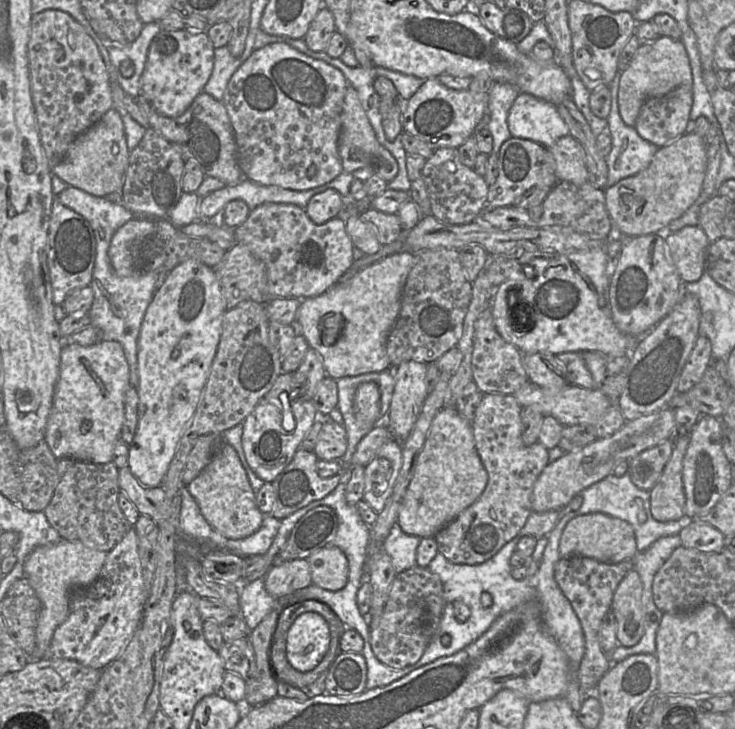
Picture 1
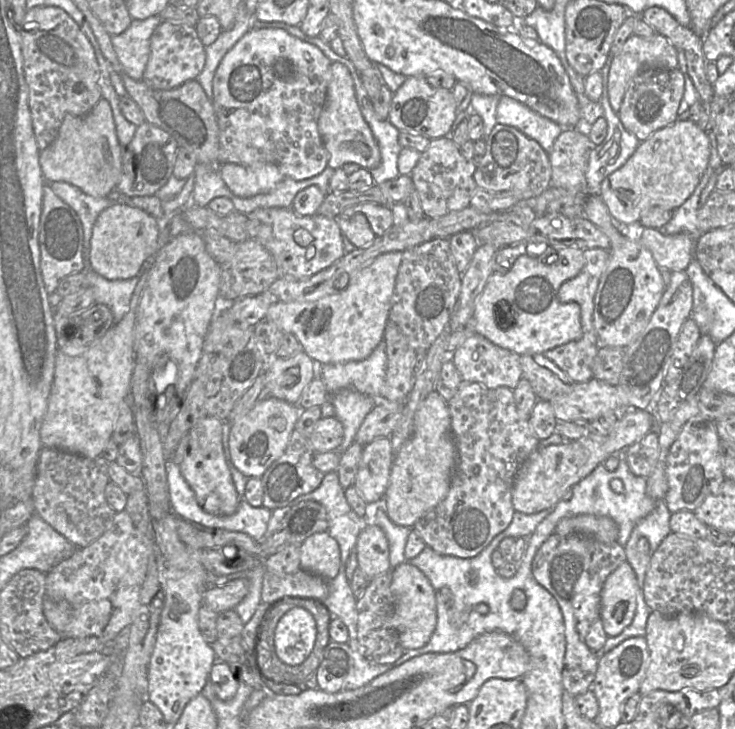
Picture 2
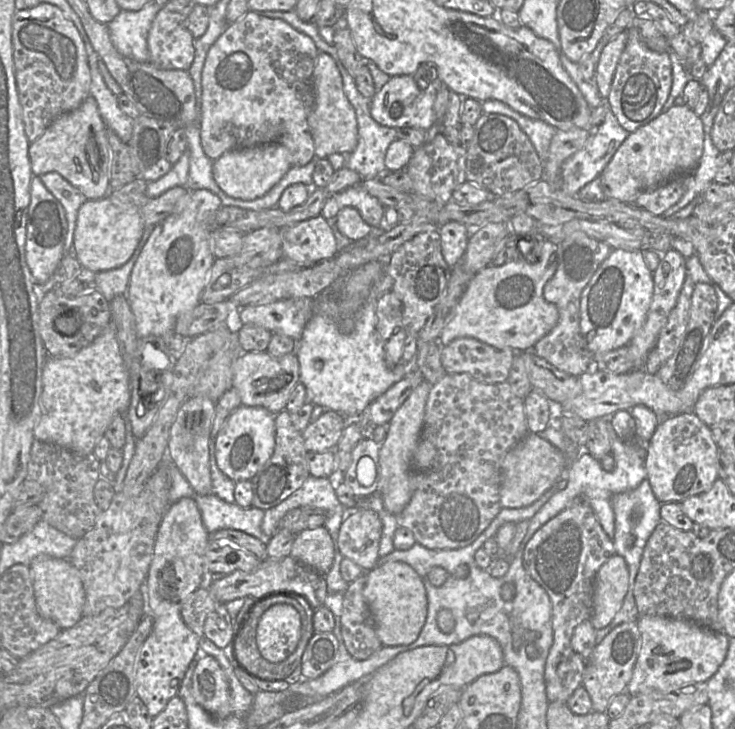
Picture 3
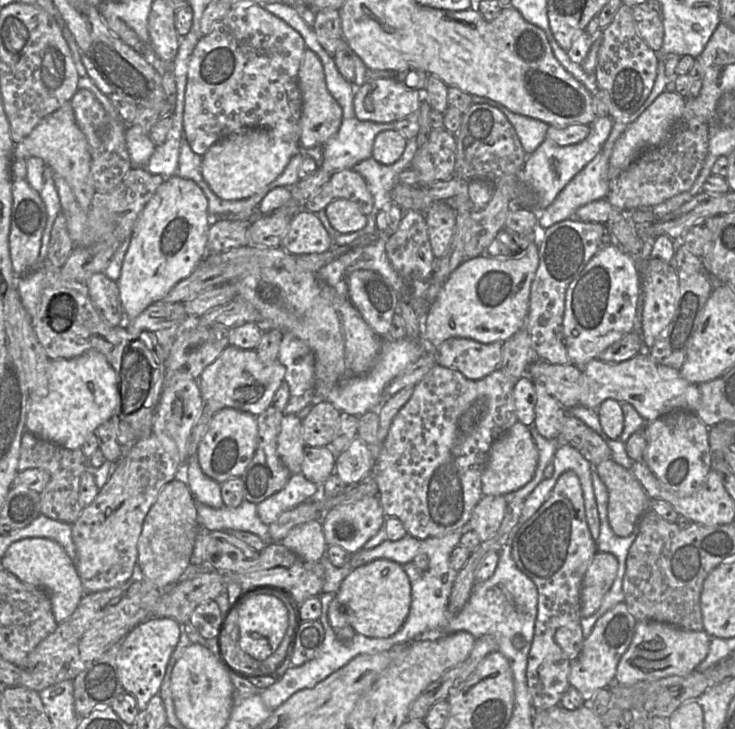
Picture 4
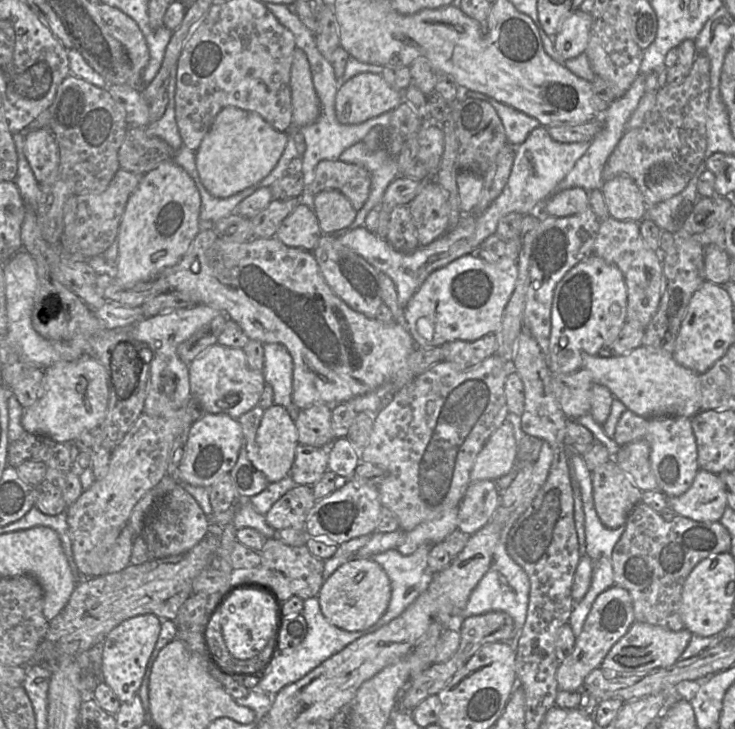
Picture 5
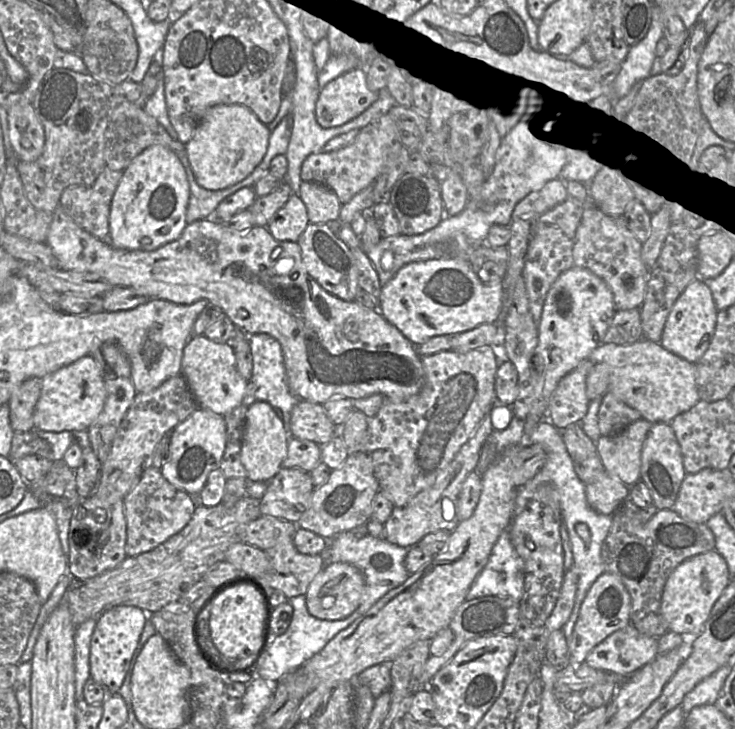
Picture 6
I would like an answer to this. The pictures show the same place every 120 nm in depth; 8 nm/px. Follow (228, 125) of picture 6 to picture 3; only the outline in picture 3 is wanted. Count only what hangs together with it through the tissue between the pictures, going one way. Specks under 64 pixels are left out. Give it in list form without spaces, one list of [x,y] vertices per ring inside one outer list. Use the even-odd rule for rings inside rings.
[[[268,143],[226,152],[212,164],[213,178],[218,187],[229,197],[251,201],[264,196],[291,168],[291,154],[279,143]]]

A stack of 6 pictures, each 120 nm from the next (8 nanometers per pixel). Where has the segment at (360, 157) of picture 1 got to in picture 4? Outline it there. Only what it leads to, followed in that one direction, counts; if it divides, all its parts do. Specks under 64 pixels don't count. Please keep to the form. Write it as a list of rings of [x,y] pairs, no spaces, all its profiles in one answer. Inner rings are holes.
[[[306,49],[304,52],[298,72],[298,83],[303,103],[300,145],[302,149],[323,146],[339,131],[343,119],[343,110],[327,88],[321,60],[310,49]]]

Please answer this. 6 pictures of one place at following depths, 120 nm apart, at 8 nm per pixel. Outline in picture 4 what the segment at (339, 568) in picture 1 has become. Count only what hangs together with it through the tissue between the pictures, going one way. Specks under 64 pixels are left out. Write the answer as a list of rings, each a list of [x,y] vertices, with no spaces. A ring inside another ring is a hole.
[[[320,519],[294,527],[281,543],[298,556],[310,561],[321,561],[328,546]]]

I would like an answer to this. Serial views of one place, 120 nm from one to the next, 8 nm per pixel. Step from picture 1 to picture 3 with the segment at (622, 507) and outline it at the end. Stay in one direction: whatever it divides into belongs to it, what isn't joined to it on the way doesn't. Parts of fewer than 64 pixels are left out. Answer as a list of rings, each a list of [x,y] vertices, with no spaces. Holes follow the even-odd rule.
[[[611,427],[609,430],[609,438],[610,454],[615,461],[614,469],[609,472],[605,471],[599,460],[593,458],[586,451],[582,451],[581,454],[568,464],[562,474],[562,478],[565,478],[567,481],[566,488],[556,492],[529,520],[528,531],[519,547],[525,547],[531,533],[534,533],[550,516],[553,517],[558,512],[560,513],[565,510],[575,498],[584,498],[587,501],[603,530],[611,539],[613,538],[615,515],[611,505],[612,496],[637,488],[646,479],[647,473],[642,454],[637,449],[632,448],[629,443],[619,439]]]

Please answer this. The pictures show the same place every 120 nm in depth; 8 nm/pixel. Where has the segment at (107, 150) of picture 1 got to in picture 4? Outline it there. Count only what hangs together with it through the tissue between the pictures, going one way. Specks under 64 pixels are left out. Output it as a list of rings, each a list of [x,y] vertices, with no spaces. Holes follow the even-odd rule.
[[[66,103],[41,120],[32,132],[14,147],[14,157],[42,159],[52,170],[62,176],[72,189],[79,206],[88,210],[96,193],[91,176],[91,155],[87,138],[78,127],[70,103]]]

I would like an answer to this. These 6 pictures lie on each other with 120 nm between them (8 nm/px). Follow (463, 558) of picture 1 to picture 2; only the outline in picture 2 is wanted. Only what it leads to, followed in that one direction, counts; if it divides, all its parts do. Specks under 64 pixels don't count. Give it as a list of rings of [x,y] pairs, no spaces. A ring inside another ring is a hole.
[[[463,380],[457,393],[447,405],[457,452],[449,490],[445,498],[418,519],[410,529],[439,554],[472,558],[485,549],[492,539],[511,523],[515,513],[512,489],[516,473],[541,443],[535,437],[528,420],[519,415],[513,391],[507,387],[490,389],[476,382]]]

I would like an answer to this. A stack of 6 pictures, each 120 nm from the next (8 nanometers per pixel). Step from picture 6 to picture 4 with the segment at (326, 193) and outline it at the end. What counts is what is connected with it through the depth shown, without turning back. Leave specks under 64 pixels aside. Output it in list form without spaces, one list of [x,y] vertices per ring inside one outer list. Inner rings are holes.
[[[336,199],[325,208],[331,226],[340,234],[349,234],[363,229],[367,216],[350,200]]]

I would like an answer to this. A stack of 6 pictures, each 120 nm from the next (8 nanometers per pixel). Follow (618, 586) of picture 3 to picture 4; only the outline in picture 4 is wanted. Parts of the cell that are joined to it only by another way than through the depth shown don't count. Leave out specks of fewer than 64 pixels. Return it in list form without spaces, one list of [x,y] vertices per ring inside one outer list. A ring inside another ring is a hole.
[[[597,552],[592,558],[582,581],[581,614],[590,617],[598,611],[618,572],[617,558],[607,552]]]

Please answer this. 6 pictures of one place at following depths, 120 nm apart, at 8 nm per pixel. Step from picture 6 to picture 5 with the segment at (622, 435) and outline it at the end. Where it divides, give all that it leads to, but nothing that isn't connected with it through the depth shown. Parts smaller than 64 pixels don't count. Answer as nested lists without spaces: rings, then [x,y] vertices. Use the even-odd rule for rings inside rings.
[[[644,438],[625,446],[611,459],[626,472],[641,491],[659,491],[650,468],[650,446]]]

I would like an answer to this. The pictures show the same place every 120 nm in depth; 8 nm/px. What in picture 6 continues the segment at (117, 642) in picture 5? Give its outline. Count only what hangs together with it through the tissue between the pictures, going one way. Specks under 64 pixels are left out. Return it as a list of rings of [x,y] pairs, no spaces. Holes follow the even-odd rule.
[[[115,606],[96,619],[90,644],[90,677],[108,693],[117,694],[130,668],[148,614],[134,606]]]

